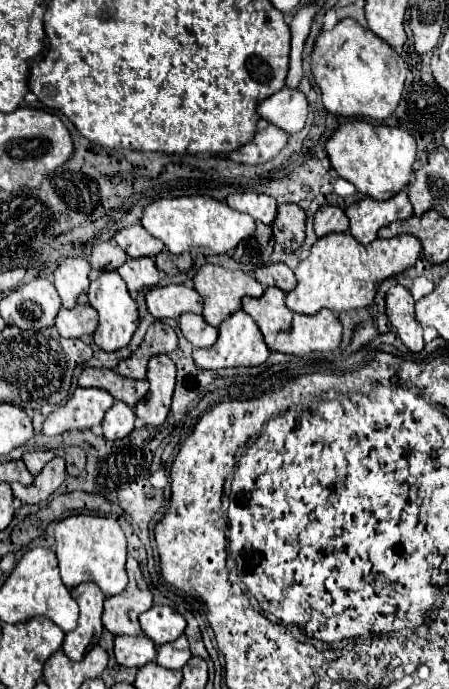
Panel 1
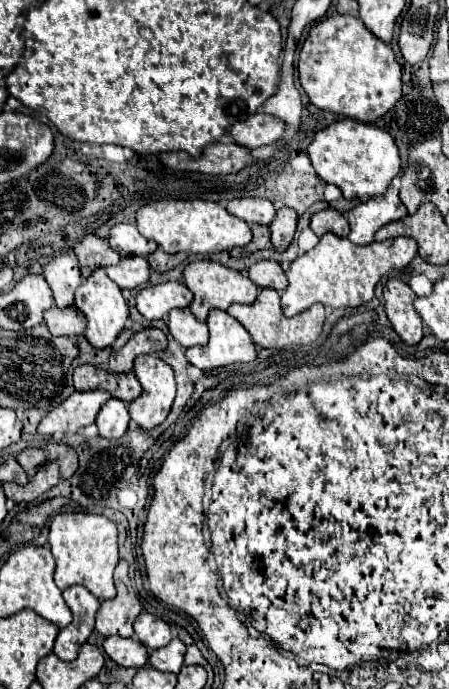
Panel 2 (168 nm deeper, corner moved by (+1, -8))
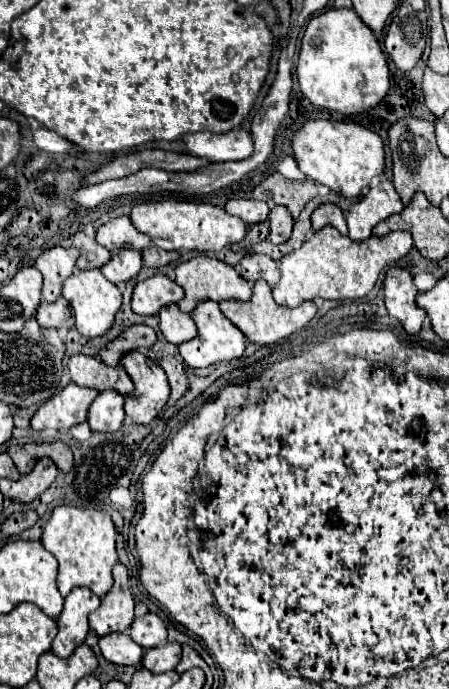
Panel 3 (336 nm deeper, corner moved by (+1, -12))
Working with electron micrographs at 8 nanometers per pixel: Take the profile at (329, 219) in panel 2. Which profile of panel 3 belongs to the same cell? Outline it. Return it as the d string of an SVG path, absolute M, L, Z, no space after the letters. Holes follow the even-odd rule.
M323 204L323 206L319 206L319 208L313 212L313 216L311 216L311 226L313 226L315 232L321 230L321 228L325 228L325 226L333 226L333 228L337 228L343 236L347 236L345 216L343 216L341 208L335 206L335 204Z

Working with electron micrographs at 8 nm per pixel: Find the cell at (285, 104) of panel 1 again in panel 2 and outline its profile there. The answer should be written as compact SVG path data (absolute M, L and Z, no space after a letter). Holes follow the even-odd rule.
M257 112L247 120L233 124L233 128L229 128L229 136L233 138L235 144L253 150L259 146L273 144L275 140L281 138L283 130L285 130L285 124L281 124L281 120L267 116L263 112Z

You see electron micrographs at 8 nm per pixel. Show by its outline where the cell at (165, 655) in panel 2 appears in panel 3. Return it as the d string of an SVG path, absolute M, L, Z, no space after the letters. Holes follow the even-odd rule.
M167 642L161 648L147 650L141 660L141 666L151 672L165 672L175 670L179 662L181 662L181 646L177 642Z

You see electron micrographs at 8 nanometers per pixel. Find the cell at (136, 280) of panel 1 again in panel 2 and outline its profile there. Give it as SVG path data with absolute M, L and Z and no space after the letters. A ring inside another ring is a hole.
M143 256L121 258L119 264L105 268L105 272L113 282L117 282L117 286L129 288L129 290L133 290L135 286L147 284L149 280L149 264Z

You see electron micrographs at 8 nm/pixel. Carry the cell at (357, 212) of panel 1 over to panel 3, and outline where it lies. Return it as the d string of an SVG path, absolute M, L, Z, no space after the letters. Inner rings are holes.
M381 180L377 186L371 186L367 196L363 196L349 208L347 212L349 238L355 242L367 240L377 222L389 218L391 214L399 214L401 210L403 204L393 184L389 180Z

